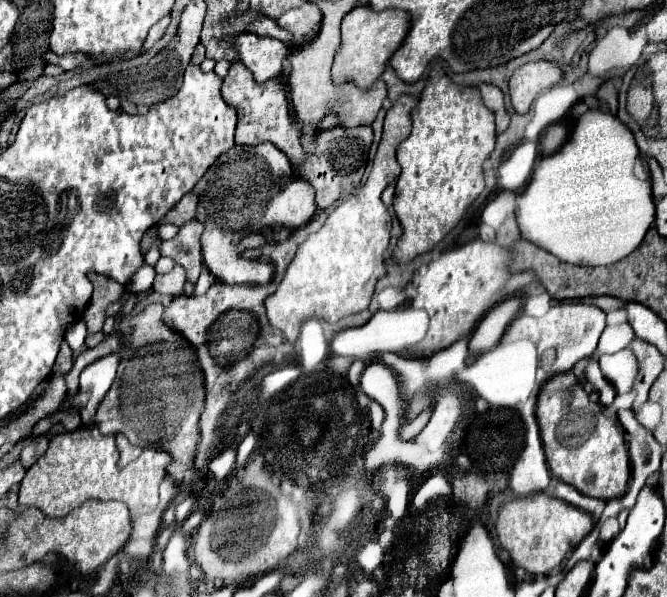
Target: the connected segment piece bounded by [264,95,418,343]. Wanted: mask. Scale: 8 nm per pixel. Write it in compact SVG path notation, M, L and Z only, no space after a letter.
M402 95L386 113L382 141L378 145L368 181L356 193L348 195L328 215L322 229L312 233L298 247L298 253L292 259L280 287L264 301L270 325L282 331L290 343L296 341L302 321L310 317L336 323L342 317L364 311L370 303L376 281L386 275L384 251L388 249L392 219L380 195L388 185L398 181L400 165L396 161L396 149L410 135L410 111L416 107L416 103L418 97Z

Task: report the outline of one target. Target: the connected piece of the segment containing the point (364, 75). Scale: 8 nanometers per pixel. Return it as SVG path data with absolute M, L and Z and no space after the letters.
M368 5L354 7L354 11L350 11L342 21L342 47L332 67L334 81L342 83L342 79L352 79L364 89L372 87L372 83L378 81L380 75L384 73L390 55L398 51L398 45L402 45L408 29L410 29L410 17L406 11L396 11L396 9L374 11Z

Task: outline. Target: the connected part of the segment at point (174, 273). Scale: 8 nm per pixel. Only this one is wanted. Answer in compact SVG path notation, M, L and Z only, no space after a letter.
M174 265L174 269L170 273L155 276L152 290L162 293L162 295L178 297L178 295L184 295L184 283L186 283L184 267Z

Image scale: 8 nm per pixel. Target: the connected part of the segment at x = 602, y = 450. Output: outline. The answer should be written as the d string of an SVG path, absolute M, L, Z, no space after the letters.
M568 371L552 377L542 387L538 395L536 419L544 443L546 463L552 475L588 497L610 501L626 493L630 461L622 425L606 417L602 411L602 405L592 403L574 373Z

